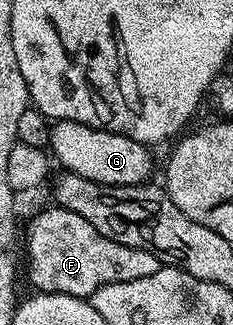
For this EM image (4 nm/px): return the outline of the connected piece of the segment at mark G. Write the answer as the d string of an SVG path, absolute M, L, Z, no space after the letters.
M61 119L51 124L52 141L51 154L61 163L65 172L86 177L86 181L101 183L107 187L138 187L149 182L152 175L152 155L145 144L134 141L125 135L115 135L113 131L102 131L98 127L82 125L78 121L66 121Z

